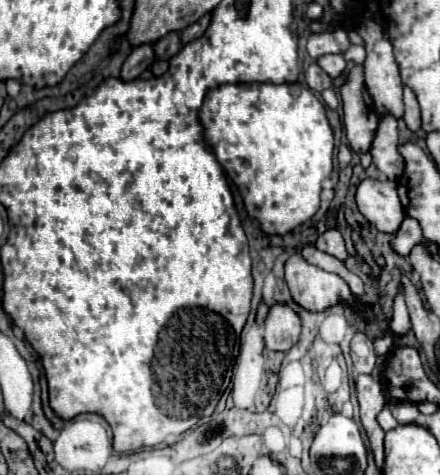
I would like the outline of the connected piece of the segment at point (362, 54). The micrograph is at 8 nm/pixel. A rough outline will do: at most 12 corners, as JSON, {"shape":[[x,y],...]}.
{"shape":[[351,44],[343,57],[351,63],[363,63],[366,51],[362,45]]}

